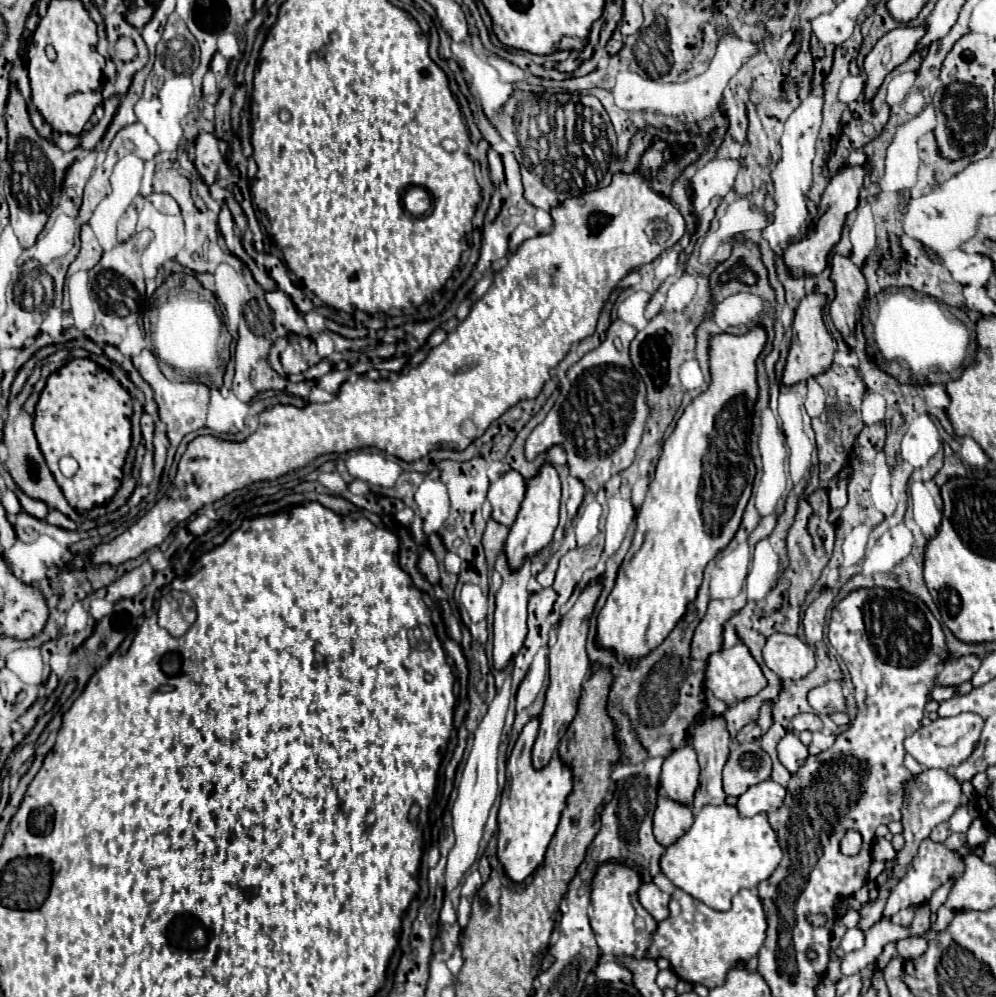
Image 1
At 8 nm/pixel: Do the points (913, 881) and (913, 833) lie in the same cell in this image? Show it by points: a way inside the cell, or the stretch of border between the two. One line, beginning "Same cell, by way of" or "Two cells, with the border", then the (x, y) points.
Two cells, with the border (884, 908), (891, 891), (898, 885), (904, 874), (907, 874), (908, 866), (911, 866), (912, 860), (916, 857), (920, 844), (929, 837)

